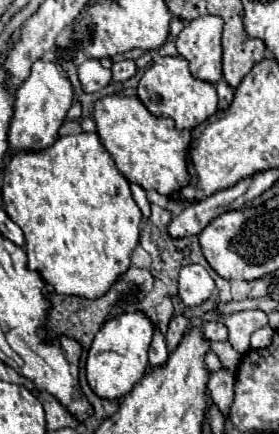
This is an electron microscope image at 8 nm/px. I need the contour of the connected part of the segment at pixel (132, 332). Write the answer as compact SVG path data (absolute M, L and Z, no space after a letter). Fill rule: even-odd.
M127 310L109 318L93 338L87 356L87 382L99 398L117 400L131 392L131 388L147 372L147 350L153 338L153 322L145 312Z

